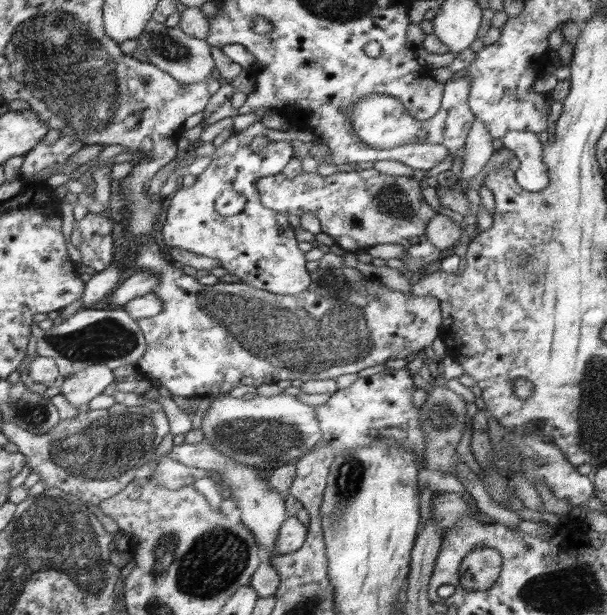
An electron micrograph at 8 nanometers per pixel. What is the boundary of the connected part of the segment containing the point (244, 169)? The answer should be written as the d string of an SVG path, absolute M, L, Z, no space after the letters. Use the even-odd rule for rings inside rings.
M269 140L268 145L262 151L256 153L250 149L249 143L240 147L234 154L212 159L205 171L197 177L194 185L182 187L170 196L168 218L166 218L166 222L164 222L164 226L159 233L162 234L162 244L166 250L176 248L204 255L208 258L216 258L220 261L220 267L225 268L228 274L238 276L242 282L254 288L274 294L297 295L308 290L311 283L311 273L306 269L305 252L298 247L298 240L294 235L295 228L289 224L287 216L278 214L278 212L266 208L261 203L260 193L257 189L259 178L280 174L284 166L295 157L290 143L290 141L279 140L276 142L275 140ZM228 188L236 190L247 200L244 210L240 214L234 215L234 217L222 217L216 213L214 208L215 198Z

